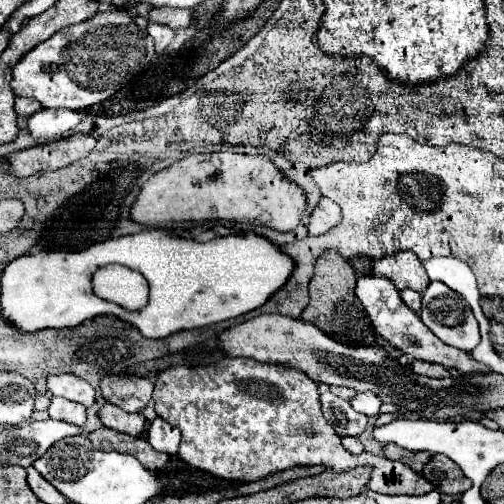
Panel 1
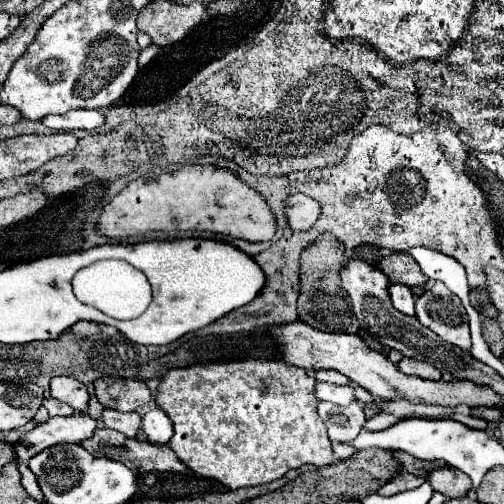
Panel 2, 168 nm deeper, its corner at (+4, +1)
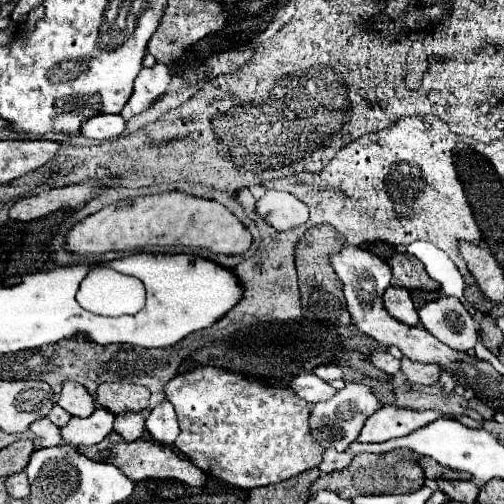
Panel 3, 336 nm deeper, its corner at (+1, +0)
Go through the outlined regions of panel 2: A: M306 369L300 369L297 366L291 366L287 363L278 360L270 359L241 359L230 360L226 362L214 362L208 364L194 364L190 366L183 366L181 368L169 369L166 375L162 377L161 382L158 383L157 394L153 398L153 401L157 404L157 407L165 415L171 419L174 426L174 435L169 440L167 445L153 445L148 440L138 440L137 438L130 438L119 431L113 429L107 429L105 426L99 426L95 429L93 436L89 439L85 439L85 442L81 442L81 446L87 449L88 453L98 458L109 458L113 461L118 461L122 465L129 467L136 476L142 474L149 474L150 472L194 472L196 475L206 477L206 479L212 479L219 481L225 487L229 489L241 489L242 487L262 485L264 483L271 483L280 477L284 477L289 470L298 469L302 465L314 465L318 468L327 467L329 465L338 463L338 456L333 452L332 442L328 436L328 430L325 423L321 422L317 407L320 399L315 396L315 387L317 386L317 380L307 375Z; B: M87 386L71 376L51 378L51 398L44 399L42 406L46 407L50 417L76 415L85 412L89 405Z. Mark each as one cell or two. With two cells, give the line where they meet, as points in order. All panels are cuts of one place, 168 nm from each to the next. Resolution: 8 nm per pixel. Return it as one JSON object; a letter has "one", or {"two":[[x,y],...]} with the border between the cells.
{"A":{"two":[[168,443],[174,454],[191,470]]},"B":{"two":[[51,398],[53,397],[65,402],[79,412]]}}

